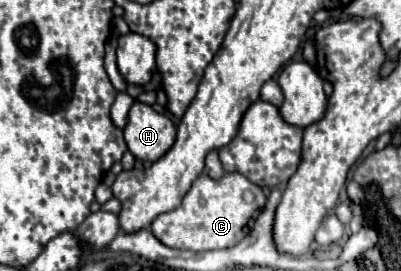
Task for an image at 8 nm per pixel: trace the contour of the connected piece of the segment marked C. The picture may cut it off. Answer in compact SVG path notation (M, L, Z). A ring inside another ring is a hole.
M240 172L224 174L214 180L208 174L200 174L192 188L186 192L182 204L170 212L160 214L152 224L152 234L170 248L182 250L224 250L236 246L248 232L250 222L258 218L266 206L266 194L260 186L244 178Z

